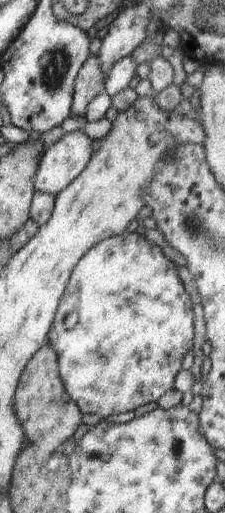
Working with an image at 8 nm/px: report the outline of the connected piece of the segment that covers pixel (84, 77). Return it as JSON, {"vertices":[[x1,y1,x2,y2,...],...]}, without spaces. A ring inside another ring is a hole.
{"vertices":[[89,55,74,81,72,115,83,117,92,99,104,93,105,75,101,71,99,57]]}

